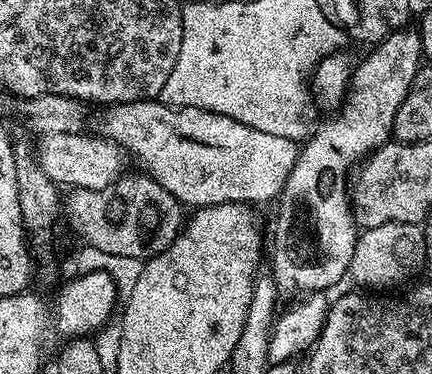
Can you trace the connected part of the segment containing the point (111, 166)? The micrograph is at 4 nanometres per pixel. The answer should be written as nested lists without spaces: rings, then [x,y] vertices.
[[[51,132],[36,139],[35,157],[37,163],[51,176],[51,180],[65,188],[98,190],[112,186],[115,179],[126,173],[127,154],[117,143],[104,136],[89,135],[89,132],[72,134],[71,132]]]

